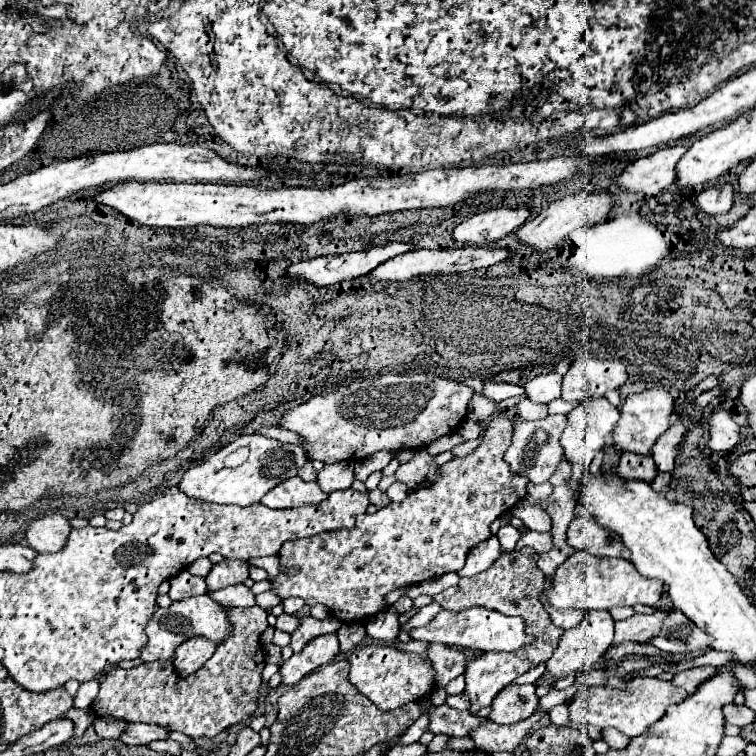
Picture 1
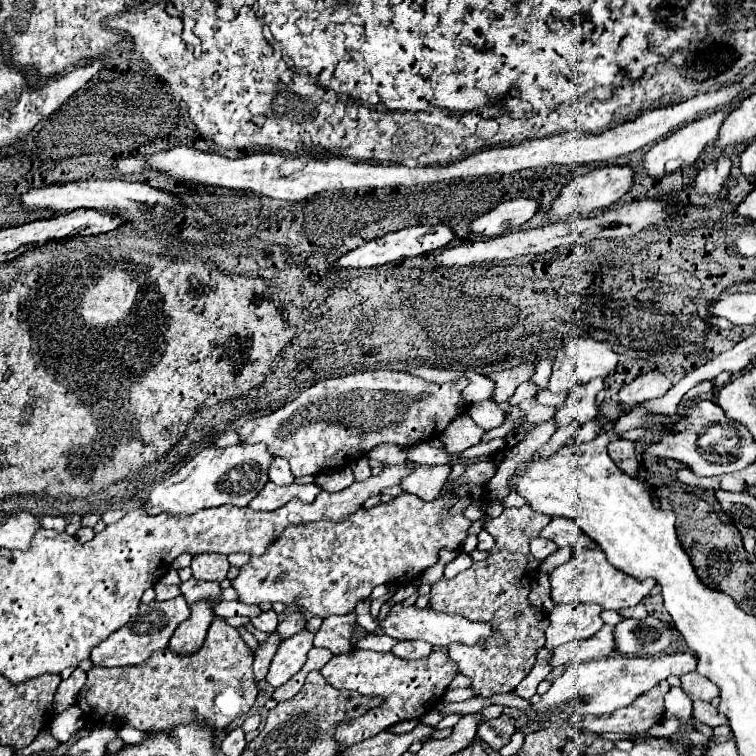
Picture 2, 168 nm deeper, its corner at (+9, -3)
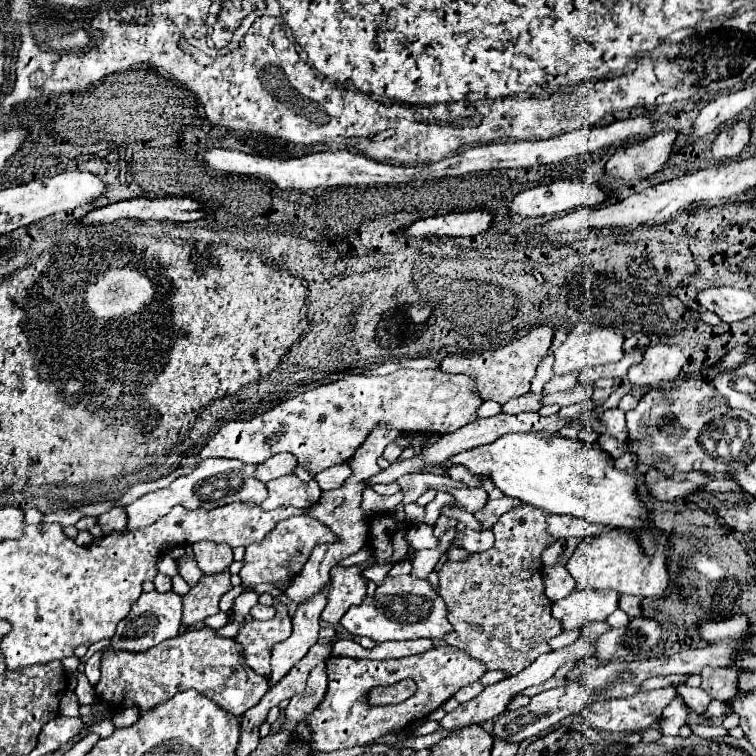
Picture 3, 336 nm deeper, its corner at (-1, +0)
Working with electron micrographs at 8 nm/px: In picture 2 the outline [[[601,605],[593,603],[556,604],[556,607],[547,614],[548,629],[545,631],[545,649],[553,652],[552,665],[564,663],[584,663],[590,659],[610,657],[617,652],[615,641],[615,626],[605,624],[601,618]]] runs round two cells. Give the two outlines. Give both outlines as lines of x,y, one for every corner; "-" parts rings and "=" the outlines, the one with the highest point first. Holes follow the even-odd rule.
593,603
556,604
547,614
548,629
545,631
545,649
556,650
562,644
576,639
589,639
604,626
601,605
=
604,624
600,631
589,639
576,639
562,644
553,651
552,665
556,667
564,663
584,663
590,659
602,659
614,655
617,652
614,633
614,625

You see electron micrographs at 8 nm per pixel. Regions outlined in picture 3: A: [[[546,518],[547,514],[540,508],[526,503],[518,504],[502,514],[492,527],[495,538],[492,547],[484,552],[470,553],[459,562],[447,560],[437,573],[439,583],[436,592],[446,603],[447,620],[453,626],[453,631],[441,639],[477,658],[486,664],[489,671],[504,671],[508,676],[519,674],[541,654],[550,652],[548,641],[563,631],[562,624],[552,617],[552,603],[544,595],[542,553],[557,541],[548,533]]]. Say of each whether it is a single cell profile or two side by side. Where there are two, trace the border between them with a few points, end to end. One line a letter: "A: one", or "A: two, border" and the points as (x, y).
A: one

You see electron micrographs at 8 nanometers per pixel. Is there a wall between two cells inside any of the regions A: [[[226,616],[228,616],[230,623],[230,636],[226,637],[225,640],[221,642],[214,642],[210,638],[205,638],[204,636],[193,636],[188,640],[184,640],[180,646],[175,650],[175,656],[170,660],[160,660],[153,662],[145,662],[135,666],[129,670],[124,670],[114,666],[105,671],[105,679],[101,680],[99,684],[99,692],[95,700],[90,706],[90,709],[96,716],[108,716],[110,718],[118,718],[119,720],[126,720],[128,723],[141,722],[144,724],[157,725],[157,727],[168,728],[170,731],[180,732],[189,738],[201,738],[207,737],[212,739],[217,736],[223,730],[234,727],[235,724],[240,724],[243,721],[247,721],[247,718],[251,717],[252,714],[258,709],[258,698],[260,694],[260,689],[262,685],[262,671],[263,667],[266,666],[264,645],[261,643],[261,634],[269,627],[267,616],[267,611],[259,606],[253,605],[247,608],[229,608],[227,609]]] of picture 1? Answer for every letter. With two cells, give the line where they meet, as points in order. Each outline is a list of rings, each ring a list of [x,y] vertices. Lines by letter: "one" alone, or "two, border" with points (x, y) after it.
A: two, border (218, 642), (210, 657), (197, 669), (184, 677), (175, 670), (172, 659)

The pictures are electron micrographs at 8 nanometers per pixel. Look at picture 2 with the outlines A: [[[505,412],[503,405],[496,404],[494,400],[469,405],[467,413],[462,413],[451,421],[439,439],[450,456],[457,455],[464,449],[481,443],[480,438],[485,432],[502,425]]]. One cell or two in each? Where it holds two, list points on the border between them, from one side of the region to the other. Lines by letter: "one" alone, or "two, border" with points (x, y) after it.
A: two, border (467, 411), (469, 416), (485, 431)

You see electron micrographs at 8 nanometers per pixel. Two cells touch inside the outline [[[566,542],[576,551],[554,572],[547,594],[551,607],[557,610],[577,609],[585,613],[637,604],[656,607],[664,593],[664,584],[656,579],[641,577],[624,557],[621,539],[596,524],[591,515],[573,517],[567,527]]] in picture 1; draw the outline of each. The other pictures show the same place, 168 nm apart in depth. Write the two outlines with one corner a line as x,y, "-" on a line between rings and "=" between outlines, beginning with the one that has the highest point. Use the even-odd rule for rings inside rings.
591,515
573,517
567,527
566,542
575,550
586,550
598,557
624,557
621,539
605,531
=
576,550
555,570
547,600
557,610
577,609
586,613
637,604
656,607
664,590
659,580
641,577
626,557
598,557
586,550

